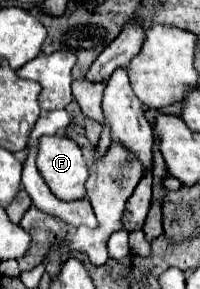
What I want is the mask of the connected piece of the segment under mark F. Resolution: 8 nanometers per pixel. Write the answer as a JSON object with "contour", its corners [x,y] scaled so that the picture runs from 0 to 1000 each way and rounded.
{"contour":[[[290,467],[200,474],[180,571],[190,571],[200,606],[220,612],[220,626],[260,654],[260,668],[280,682],[300,682],[310,696],[380,696],[430,675],[420,633],[440,619],[440,578],[430,578],[430,557],[420,557],[400,509],[350,474],[290,474]]]}

